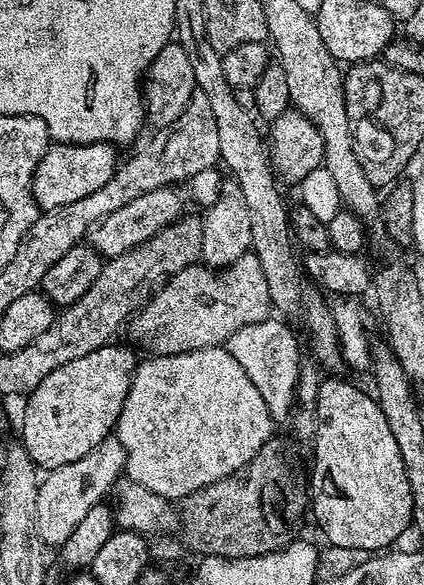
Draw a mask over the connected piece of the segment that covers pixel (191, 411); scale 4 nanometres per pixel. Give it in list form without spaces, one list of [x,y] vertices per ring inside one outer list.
[[[223,345],[206,346],[177,354],[157,354],[137,361],[136,371],[122,412],[114,427],[114,437],[124,449],[124,470],[143,488],[169,500],[179,500],[206,484],[239,474],[273,437],[274,421],[267,404],[246,369]]]

